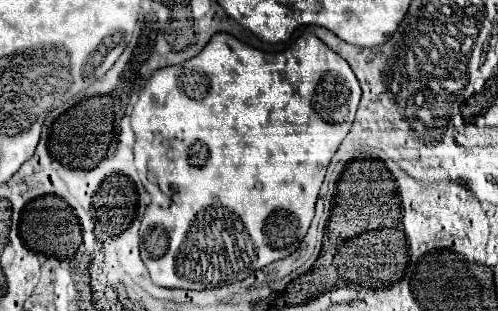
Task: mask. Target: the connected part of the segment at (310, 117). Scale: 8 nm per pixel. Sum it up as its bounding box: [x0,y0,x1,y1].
[132,32,362,290]

